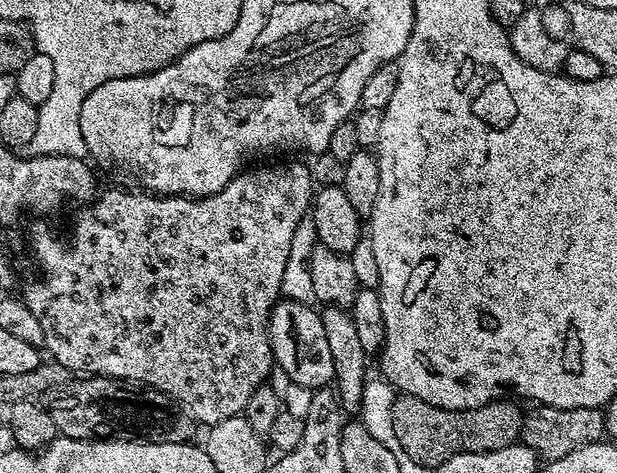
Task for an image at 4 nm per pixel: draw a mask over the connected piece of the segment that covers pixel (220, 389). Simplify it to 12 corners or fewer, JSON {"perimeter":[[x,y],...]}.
{"perimeter":[[303,164],[211,196],[100,191],[31,228],[68,373],[243,415],[313,204]]}

